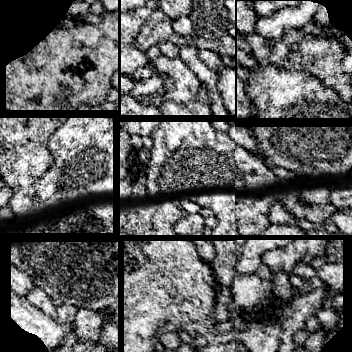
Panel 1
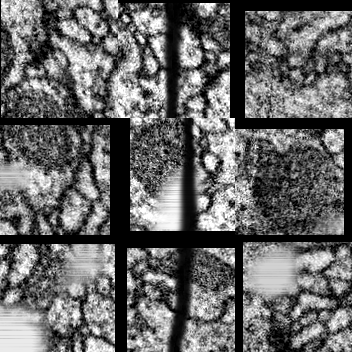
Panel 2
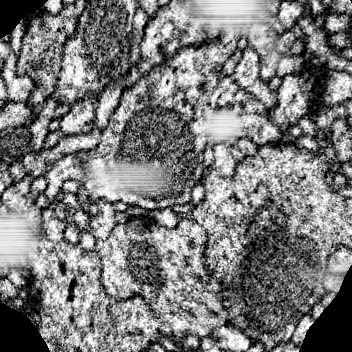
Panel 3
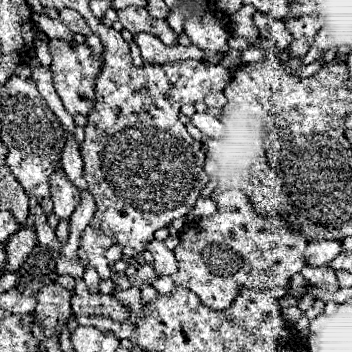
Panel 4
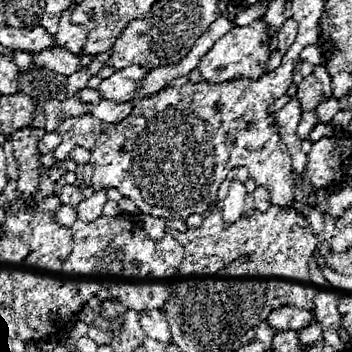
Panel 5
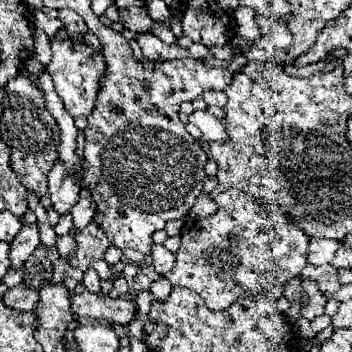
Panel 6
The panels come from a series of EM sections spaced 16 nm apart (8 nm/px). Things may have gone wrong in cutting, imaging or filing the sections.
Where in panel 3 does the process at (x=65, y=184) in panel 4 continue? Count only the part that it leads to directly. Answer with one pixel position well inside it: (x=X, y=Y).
(x=79, y=119)

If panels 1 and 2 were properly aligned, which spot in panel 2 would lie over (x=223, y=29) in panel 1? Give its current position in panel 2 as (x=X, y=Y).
(x=50, y=258)

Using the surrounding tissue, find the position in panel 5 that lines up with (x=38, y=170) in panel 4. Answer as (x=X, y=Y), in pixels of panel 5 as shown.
(x=135, y=52)

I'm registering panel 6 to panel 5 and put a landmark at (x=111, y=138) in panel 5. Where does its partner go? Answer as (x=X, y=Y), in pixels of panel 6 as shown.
(x=108, y=220)

